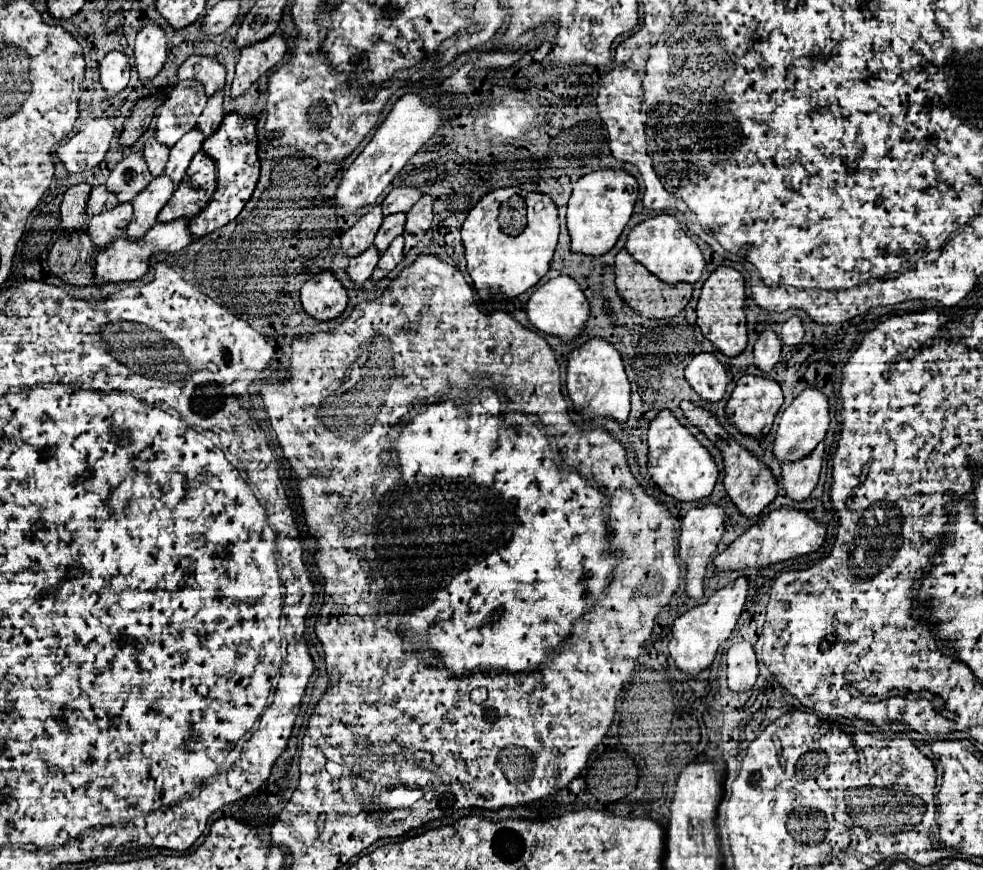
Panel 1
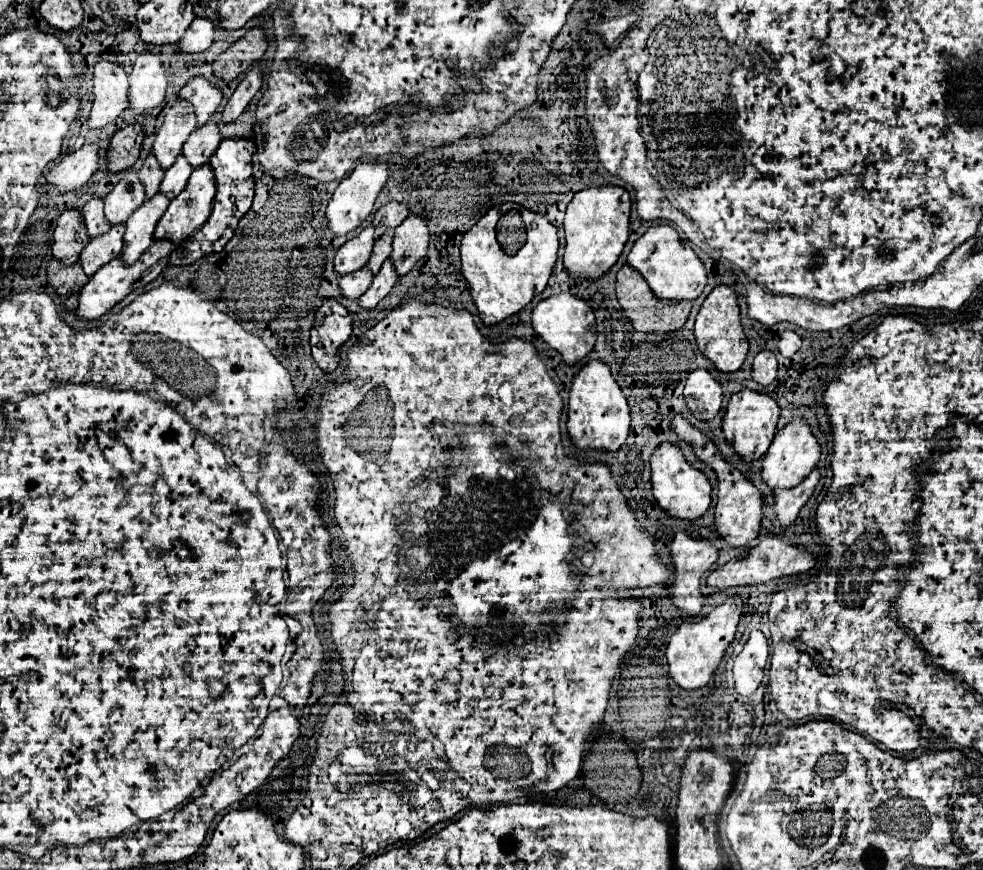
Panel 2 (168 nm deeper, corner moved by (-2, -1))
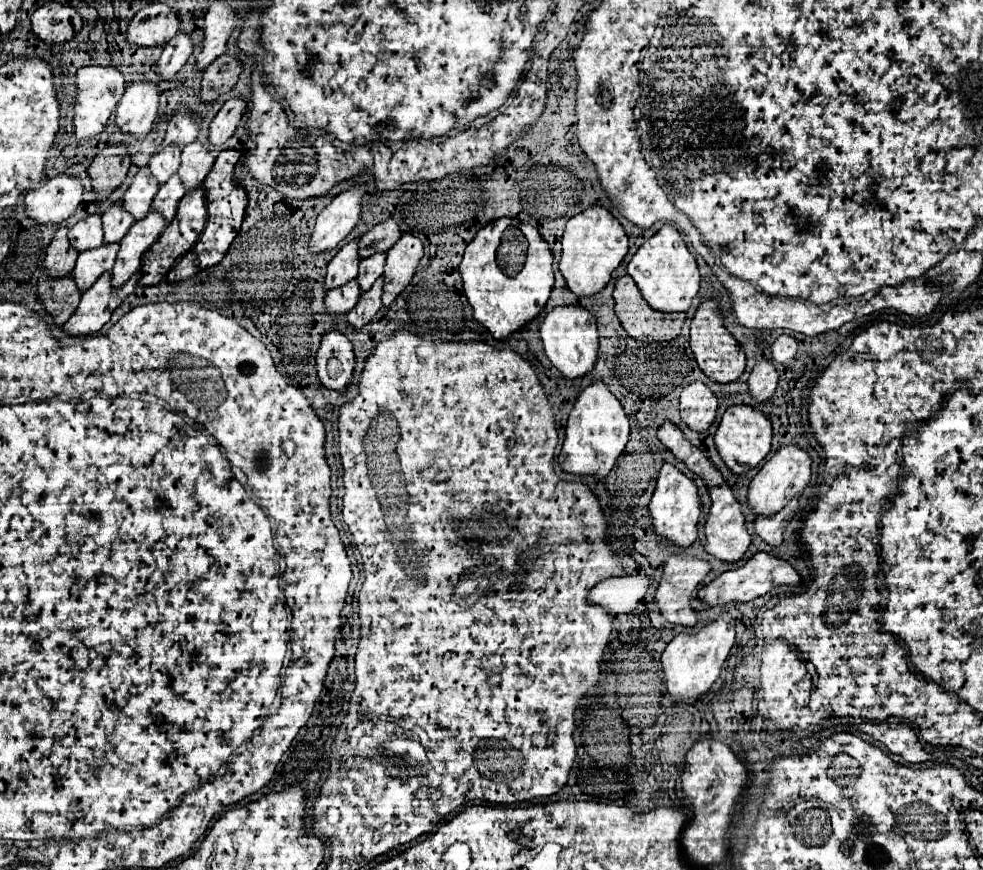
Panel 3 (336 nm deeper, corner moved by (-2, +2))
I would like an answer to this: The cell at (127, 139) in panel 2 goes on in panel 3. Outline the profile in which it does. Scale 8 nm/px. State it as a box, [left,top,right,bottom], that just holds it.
[88,145,130,203]

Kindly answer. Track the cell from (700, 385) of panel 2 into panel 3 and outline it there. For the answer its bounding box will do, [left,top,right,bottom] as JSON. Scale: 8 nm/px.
[680,381,718,433]

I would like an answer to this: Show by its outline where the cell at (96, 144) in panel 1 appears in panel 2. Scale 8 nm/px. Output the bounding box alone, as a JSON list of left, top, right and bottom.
[46,142,100,192]

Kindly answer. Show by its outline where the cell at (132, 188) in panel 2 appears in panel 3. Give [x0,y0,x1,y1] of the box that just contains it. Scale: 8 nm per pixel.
[102,203,134,245]

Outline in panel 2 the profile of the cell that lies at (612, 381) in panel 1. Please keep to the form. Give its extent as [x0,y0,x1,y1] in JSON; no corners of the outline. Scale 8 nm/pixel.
[568,360,630,450]

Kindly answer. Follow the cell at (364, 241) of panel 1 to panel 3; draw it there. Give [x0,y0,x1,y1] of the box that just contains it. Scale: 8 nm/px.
[324,241,360,291]

